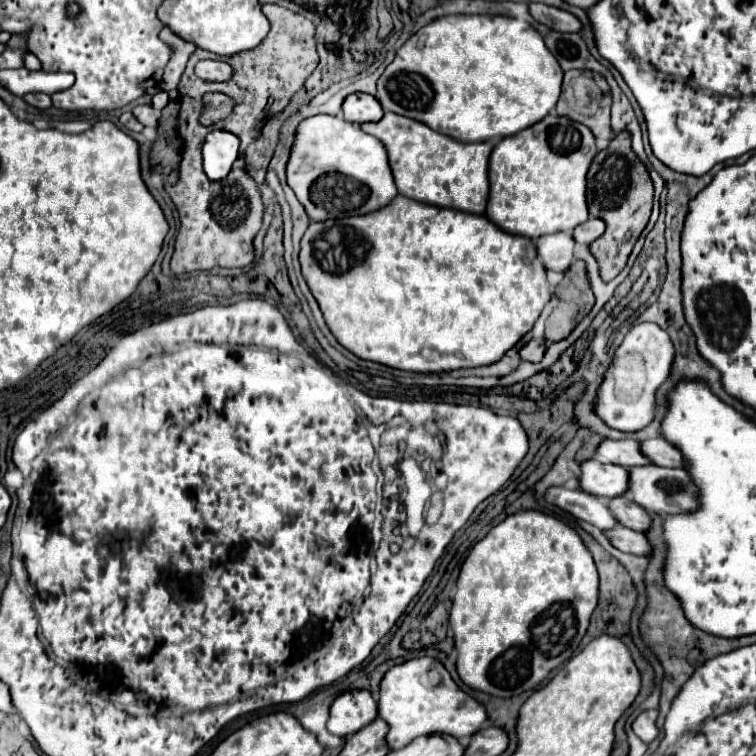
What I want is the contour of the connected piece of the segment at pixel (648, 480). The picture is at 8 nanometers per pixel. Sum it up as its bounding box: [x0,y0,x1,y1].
[627,464,697,514]

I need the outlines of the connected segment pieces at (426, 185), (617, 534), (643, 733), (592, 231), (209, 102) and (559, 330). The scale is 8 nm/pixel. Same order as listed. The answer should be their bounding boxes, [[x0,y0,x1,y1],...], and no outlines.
[[361,112,493,214],[603,524,649,556],[633,710,657,744],[573,218,605,244],[199,94,233,126],[545,262,595,344]]

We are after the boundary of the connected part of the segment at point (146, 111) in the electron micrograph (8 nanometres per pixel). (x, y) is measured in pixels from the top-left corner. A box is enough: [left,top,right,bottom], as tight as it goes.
[133,104,159,126]

